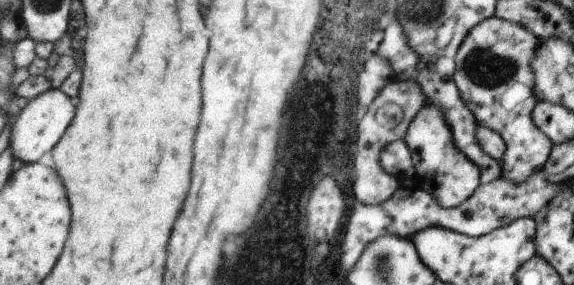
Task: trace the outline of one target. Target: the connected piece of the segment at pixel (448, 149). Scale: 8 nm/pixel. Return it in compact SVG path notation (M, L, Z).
M423 105L417 111L417 115L411 119L405 131L403 141L407 149L411 149L411 161L415 165L413 173L421 175L421 185L431 197L435 197L435 201L439 201L439 205L449 209L457 203L463 203L481 185L479 169L469 159L459 155L459 151L453 145L451 133L445 125L445 119L435 105Z

